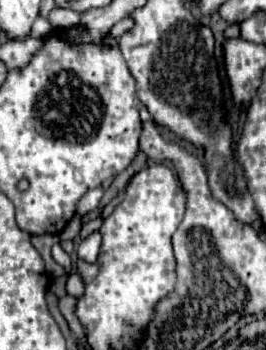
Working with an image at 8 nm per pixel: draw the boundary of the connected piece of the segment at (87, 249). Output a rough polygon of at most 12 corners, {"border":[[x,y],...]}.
{"border":[[101,232],[81,240],[79,258],[95,258],[101,252]]}

